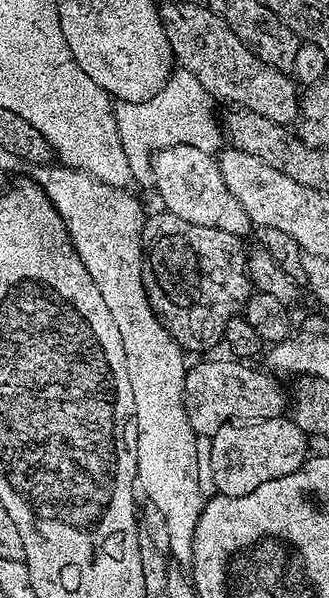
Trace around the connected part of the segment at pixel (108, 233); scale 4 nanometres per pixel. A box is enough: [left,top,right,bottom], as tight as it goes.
[29,166,205,567]

